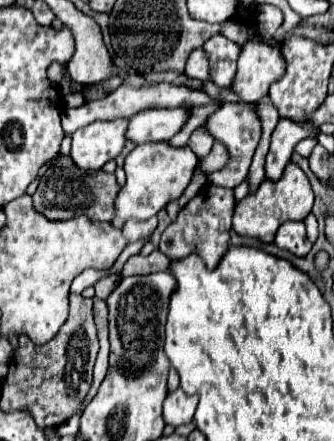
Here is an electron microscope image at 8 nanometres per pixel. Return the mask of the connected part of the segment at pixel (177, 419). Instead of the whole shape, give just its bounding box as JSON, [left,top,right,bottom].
[163,389,197,425]

